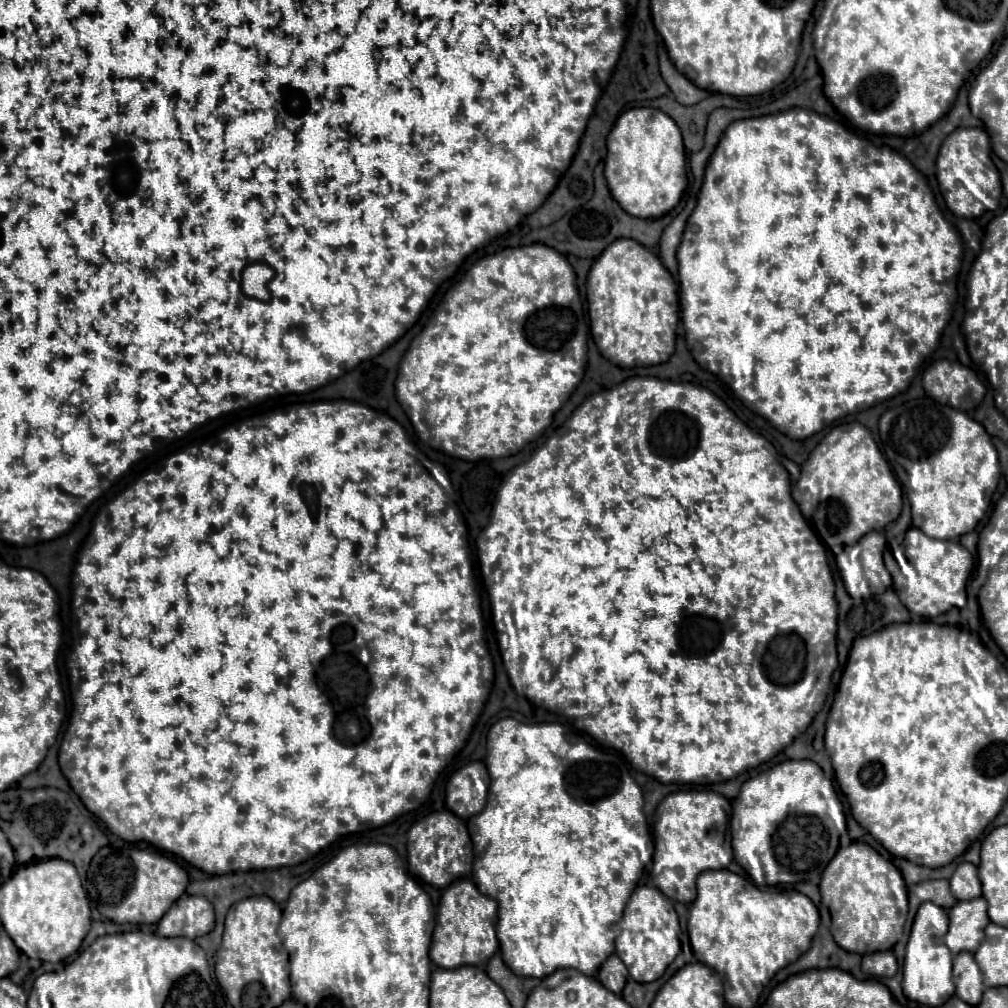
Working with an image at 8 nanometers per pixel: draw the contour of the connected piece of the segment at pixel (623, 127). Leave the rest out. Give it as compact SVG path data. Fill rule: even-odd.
M630 108L608 134L604 176L614 200L632 216L658 218L670 212L686 188L686 152L676 122L658 108Z

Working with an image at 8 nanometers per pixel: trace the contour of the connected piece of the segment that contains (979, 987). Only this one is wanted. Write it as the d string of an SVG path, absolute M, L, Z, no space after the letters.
M970 952L954 956L954 984L956 984L956 996L966 1004L976 1006L982 1000L984 992L982 972L978 970L974 956Z

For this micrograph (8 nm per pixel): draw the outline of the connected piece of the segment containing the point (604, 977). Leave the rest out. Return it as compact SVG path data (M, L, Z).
M616 954L608 956L606 962L598 970L598 980L614 994L622 992L622 988L626 984L626 976L628 976L628 970L626 970L626 966L622 966L622 960Z

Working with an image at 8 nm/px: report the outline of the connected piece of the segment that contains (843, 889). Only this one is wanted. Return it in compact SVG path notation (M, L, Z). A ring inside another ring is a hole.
M852 842L850 846L840 848L830 860L830 866L822 872L820 894L822 904L826 904L832 914L830 932L844 950L856 954L892 950L902 936L908 914L905 882L900 870L884 860L872 846Z

